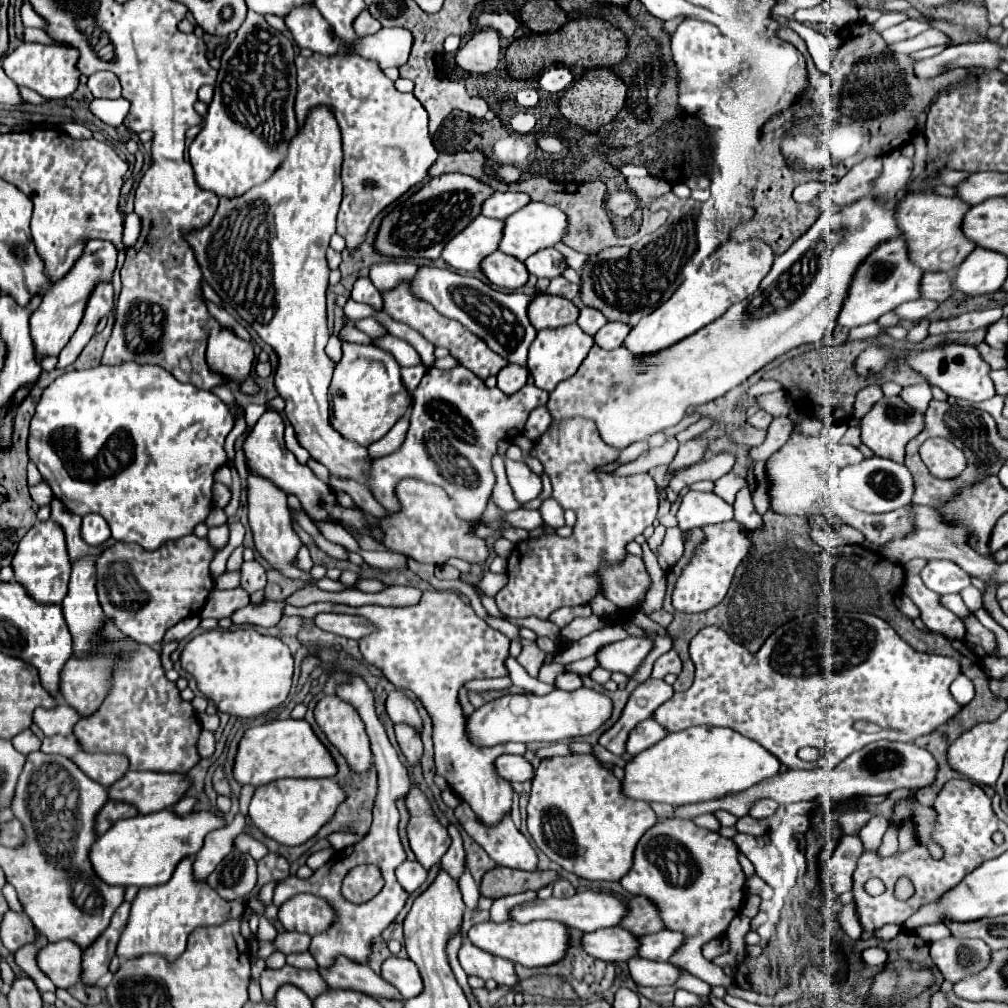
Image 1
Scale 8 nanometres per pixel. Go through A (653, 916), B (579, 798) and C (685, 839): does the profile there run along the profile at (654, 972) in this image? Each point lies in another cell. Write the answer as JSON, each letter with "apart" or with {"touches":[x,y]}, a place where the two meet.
{"A":"apart","B":"apart","C":{"touches":[677,964]}}

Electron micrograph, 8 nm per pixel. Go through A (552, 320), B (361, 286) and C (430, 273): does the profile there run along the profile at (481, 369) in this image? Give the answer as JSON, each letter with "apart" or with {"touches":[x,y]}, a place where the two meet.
{"A":"apart","B":{"touches":[383,301]},"C":{"touches":[458,322]}}

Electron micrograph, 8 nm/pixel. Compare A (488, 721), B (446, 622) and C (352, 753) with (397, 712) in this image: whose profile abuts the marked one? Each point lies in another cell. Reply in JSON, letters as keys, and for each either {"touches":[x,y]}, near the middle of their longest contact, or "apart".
{"A":"apart","B":{"touches":[401,689]},"C":"apart"}

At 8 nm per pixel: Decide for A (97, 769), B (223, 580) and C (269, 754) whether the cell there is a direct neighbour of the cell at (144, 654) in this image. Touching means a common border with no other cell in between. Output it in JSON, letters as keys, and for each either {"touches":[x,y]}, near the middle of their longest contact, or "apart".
{"A":{"touches":[110,753]},"B":"apart","C":"apart"}

